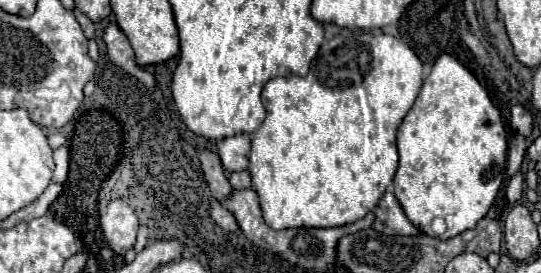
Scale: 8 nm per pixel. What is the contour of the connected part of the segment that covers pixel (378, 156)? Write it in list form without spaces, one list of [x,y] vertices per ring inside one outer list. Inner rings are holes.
[[[350,32],[350,34],[338,34],[336,38],[322,44],[318,60],[312,62],[310,72],[306,76],[278,76],[272,78],[264,90],[262,90],[262,104],[266,108],[266,120],[262,126],[252,134],[252,150],[250,150],[250,176],[252,176],[252,188],[256,190],[260,198],[260,206],[264,212],[264,220],[274,230],[286,230],[286,228],[334,228],[352,224],[360,218],[364,218],[368,212],[376,208],[380,198],[384,196],[386,188],[392,184],[392,178],[398,168],[398,148],[396,148],[396,132],[406,114],[410,112],[420,88],[422,88],[422,62],[412,52],[412,48],[402,40],[388,34],[372,34],[372,32]]]

